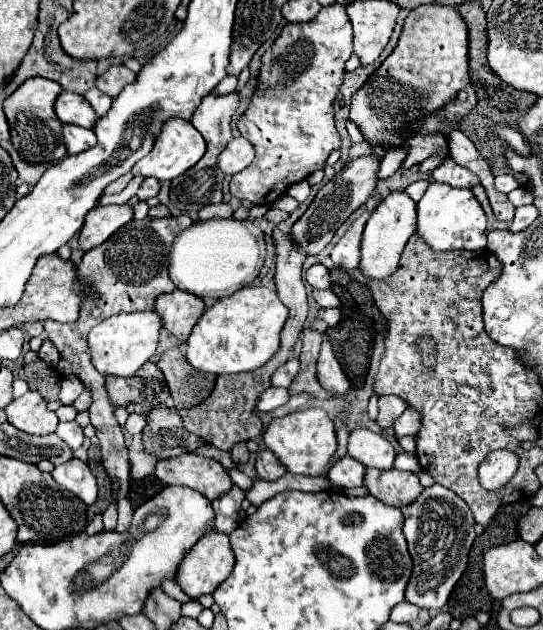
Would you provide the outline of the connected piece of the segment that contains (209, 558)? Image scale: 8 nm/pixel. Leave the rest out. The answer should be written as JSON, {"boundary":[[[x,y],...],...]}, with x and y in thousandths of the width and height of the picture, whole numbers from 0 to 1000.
{"boundary":[[[403,843],[381,846],[378,852],[370,852],[363,859],[363,865],[333,890],[322,925],[333,932],[333,938],[341,944],[348,944],[355,954],[363,954],[370,944],[389,944],[422,916],[422,910],[429,906],[429,894],[433,894],[433,884],[429,884],[429,875],[422,865],[422,852]]]}

